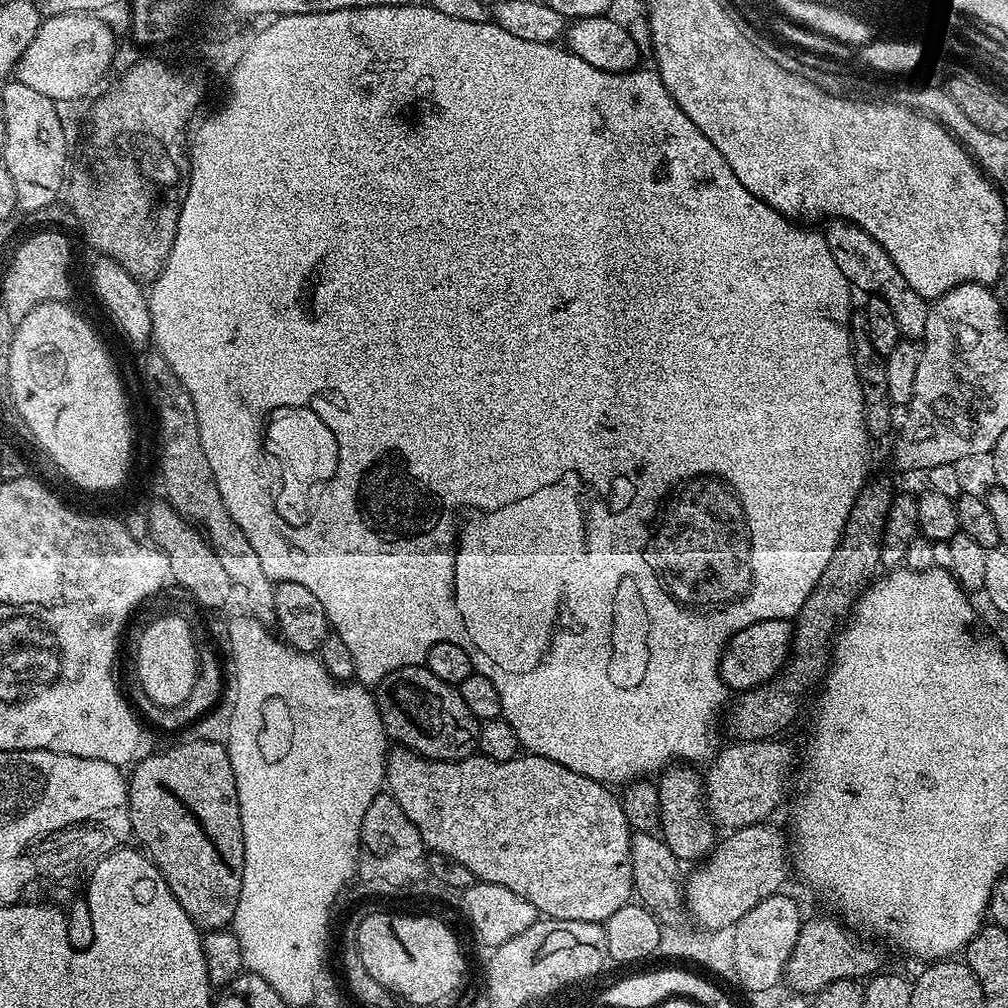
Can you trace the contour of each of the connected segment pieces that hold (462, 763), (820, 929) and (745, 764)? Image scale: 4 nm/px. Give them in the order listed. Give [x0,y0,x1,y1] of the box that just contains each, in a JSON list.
[[386,746,633,924],[784,915,881,998],[706,739,793,830]]

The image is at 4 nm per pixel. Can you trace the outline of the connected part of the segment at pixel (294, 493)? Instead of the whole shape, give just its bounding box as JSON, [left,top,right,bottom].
[264,408,338,527]

